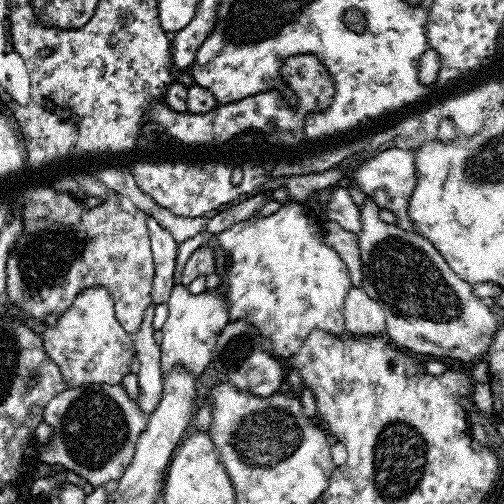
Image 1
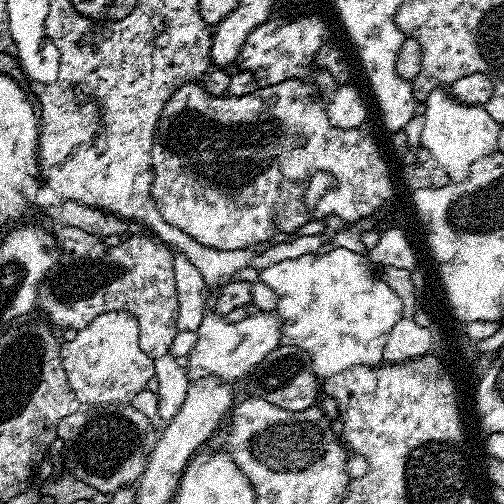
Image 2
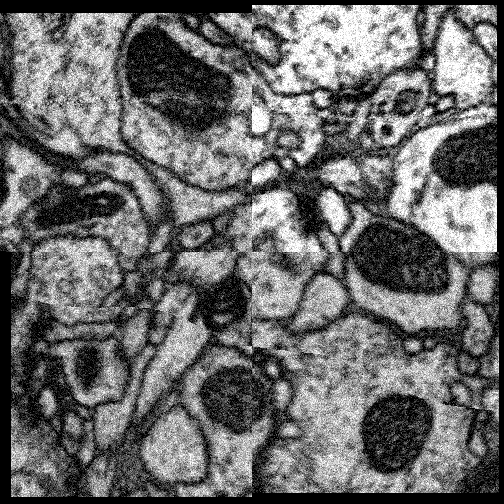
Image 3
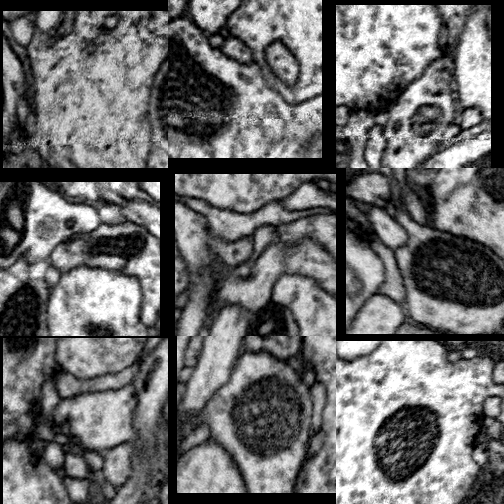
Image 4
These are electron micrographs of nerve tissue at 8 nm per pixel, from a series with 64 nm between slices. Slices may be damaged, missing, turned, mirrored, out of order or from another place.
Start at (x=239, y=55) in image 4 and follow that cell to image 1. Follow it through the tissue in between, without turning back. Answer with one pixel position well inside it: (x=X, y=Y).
(x=201, y=101)

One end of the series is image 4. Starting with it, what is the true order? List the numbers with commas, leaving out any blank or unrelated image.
4, 3, 2, 1

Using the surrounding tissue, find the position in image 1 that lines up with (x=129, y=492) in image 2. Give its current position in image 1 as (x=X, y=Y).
(x=118, y=484)

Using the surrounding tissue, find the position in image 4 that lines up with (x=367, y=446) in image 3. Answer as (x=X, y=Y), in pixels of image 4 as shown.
(x=377, y=462)

